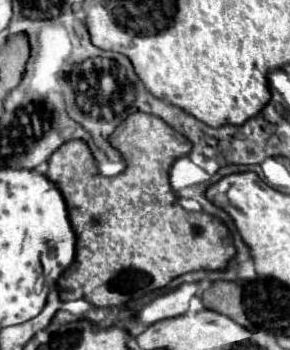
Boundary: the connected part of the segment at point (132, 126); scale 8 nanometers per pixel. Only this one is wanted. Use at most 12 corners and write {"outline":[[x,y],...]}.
{"outline":[[134,113],[102,177],[84,141],[44,175],[76,233],[60,299],[114,307],[236,255],[166,181],[190,141]]}

